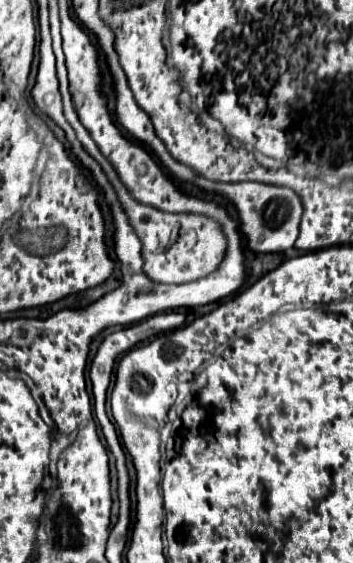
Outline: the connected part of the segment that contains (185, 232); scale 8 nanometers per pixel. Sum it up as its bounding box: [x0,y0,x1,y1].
[56,54,226,284]

